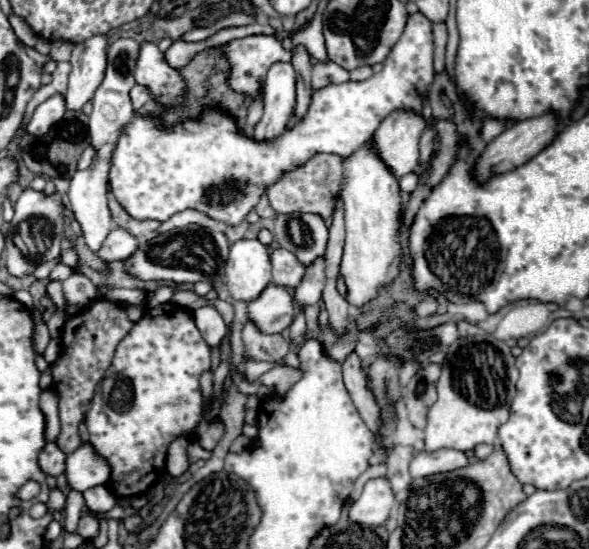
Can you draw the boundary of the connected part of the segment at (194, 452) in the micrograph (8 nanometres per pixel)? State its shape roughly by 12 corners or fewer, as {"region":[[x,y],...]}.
{"region":[[196,439],[188,443],[188,461],[208,459],[210,453],[198,445]]}

